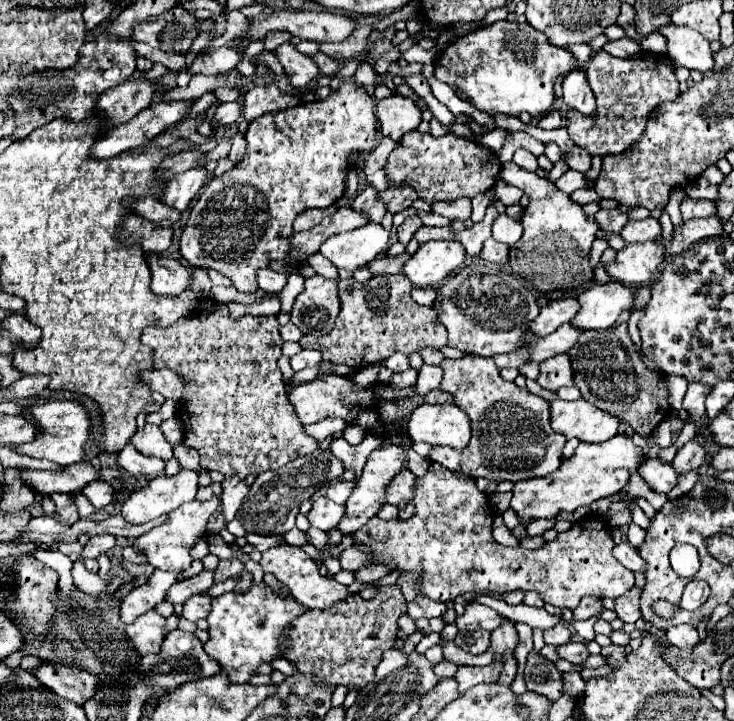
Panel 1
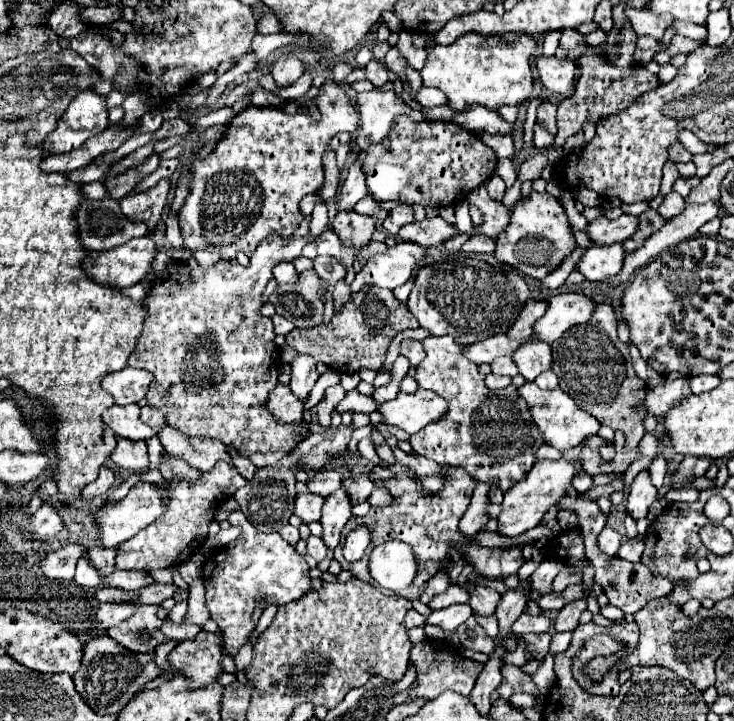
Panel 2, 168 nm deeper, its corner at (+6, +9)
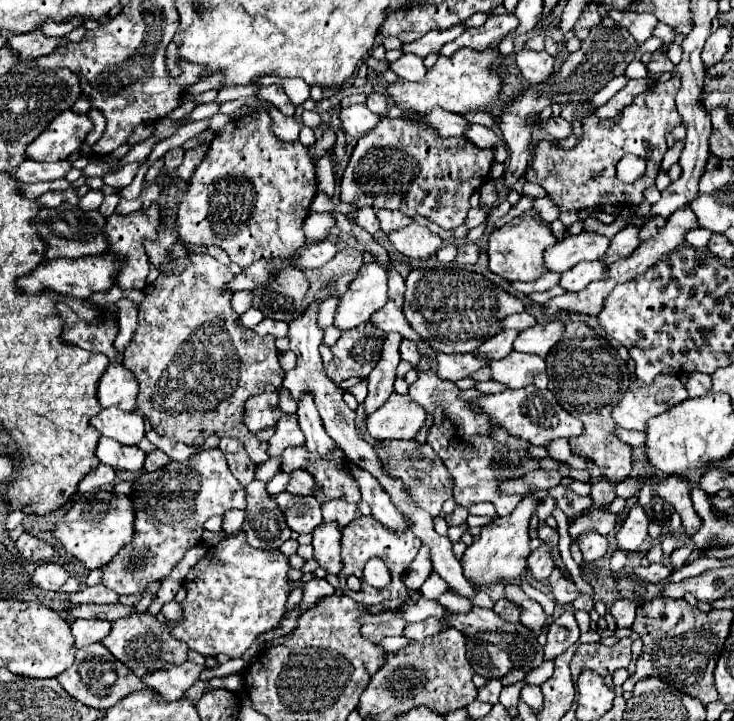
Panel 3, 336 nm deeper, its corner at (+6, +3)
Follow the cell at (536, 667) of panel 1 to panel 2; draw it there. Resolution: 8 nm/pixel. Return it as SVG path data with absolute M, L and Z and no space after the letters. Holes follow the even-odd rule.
M504 666L504 668L502 668L502 674L504 674L504 680L502 680L502 684L498 686L500 698L510 700L510 696L512 696L514 690L528 692L528 694L538 696L538 698L544 698L544 696L546 696L546 694L534 684L532 676L530 676L528 672L524 672L520 666Z

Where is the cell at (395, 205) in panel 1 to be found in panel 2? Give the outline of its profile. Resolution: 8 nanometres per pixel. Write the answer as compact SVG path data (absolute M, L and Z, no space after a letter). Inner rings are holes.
M368 194L366 198L362 198L354 208L356 208L356 212L368 214L368 216L372 216L372 218L376 218L376 220L384 220L384 218L390 214L388 210L384 210L384 208L380 206L380 202L378 202L372 194Z

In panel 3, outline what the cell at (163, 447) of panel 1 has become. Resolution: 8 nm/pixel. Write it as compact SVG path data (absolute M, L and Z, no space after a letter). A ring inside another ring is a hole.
M120 408L100 410L90 424L102 434L120 444L138 444L144 438L144 418L138 412L124 412Z

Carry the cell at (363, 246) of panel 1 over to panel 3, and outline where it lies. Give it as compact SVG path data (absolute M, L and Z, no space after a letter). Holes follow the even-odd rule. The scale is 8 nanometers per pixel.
M330 240L322 242L322 244L312 244L310 248L302 248L298 250L298 258L296 258L296 268L306 270L306 268L322 268L328 260L332 260L337 254L336 245Z

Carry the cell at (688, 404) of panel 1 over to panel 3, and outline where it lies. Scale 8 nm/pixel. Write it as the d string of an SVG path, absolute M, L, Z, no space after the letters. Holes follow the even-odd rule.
M656 376L650 384L632 380L630 390L612 410L612 418L626 430L644 430L646 422L688 398L678 376Z

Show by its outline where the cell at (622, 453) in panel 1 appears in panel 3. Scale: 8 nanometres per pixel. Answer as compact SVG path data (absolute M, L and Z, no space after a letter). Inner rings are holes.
M524 496L524 500L518 504L518 508L510 516L498 518L496 522L484 526L480 532L480 538L472 546L466 548L460 562L464 568L464 576L468 576L468 580L472 580L472 584L476 584L476 588L490 586L500 580L514 580L526 572L526 568L528 568L526 558L530 554L528 524L530 524L530 518L532 518L532 512L536 506L538 506L538 502L534 502L530 496Z

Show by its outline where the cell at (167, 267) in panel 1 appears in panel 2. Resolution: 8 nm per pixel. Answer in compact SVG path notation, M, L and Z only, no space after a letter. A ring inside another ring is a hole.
M134 238L124 246L92 254L84 260L84 270L96 280L112 286L134 286L154 272L152 262L158 254L152 238Z

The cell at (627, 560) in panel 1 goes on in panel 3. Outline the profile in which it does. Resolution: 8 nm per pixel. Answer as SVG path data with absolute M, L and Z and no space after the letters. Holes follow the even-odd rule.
M588 530L588 532L582 532L580 538L578 538L578 546L582 550L582 556L584 556L584 562L586 564L592 564L596 560L600 560L606 550L608 550L608 540L598 534L596 530Z

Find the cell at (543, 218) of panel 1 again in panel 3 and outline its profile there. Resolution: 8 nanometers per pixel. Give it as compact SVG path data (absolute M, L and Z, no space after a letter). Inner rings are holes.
M526 214L514 218L510 224L494 230L488 238L488 268L490 272L506 278L506 280L522 280L532 282L540 278L546 270L542 264L542 254L548 246L556 244L554 234L550 232L548 224L542 222L536 214Z

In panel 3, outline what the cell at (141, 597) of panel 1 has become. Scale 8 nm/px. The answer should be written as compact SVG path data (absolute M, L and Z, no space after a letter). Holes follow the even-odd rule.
M74 620L70 622L70 630L74 636L74 648L82 648L94 642L100 642L102 638L108 636L110 632L110 622L108 620Z

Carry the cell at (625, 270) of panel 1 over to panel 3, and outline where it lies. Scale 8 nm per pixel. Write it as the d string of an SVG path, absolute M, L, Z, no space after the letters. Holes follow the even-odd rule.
M600 260L580 262L580 264L576 264L576 268L570 268L568 272L564 272L560 276L558 286L562 286L566 292L580 292L590 282L604 278L606 272L608 272L608 268Z

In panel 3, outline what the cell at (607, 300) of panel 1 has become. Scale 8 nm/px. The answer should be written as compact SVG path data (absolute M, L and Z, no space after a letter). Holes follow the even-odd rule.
M548 320L544 324L536 324L534 328L528 328L526 332L518 334L514 342L516 352L524 354L538 354L540 358L546 358L550 348L562 338L564 324L560 320Z

